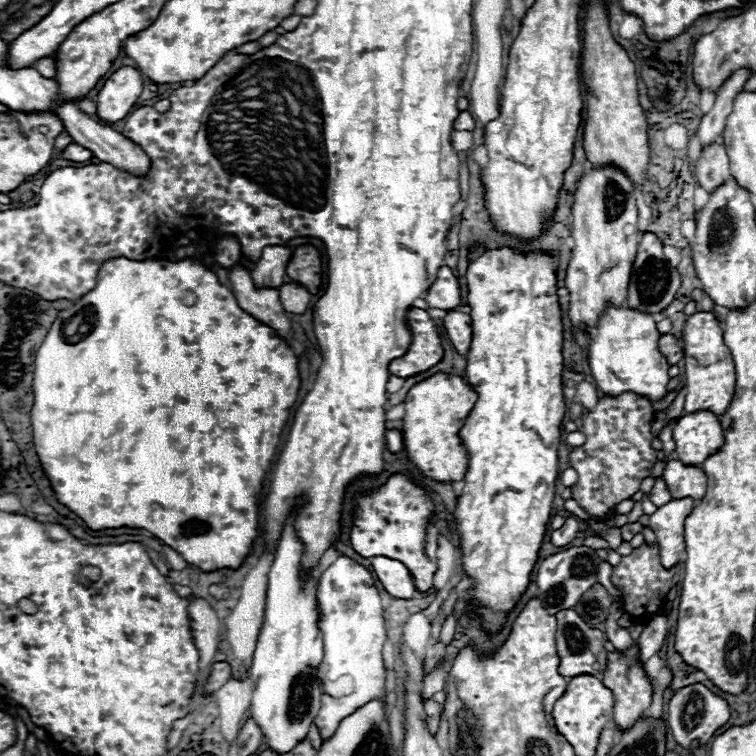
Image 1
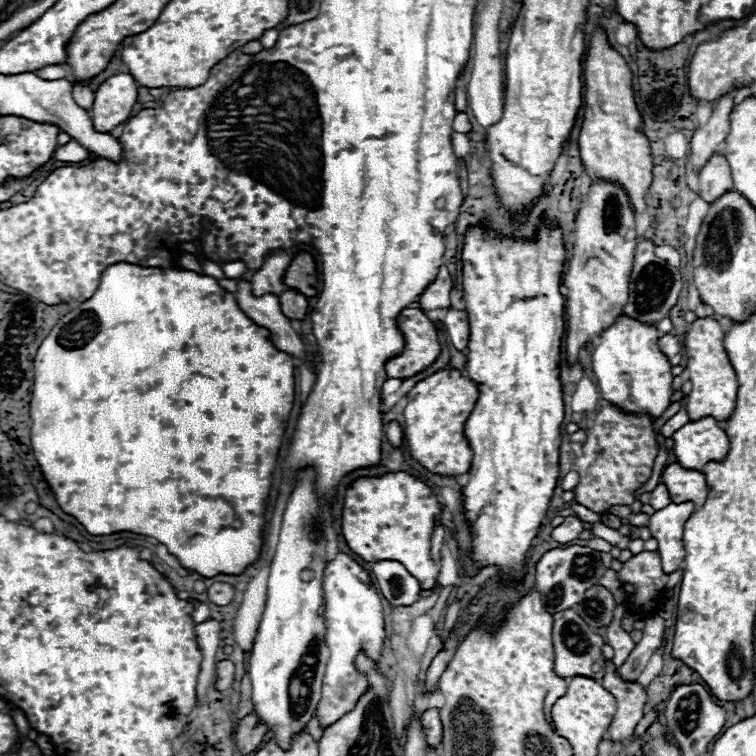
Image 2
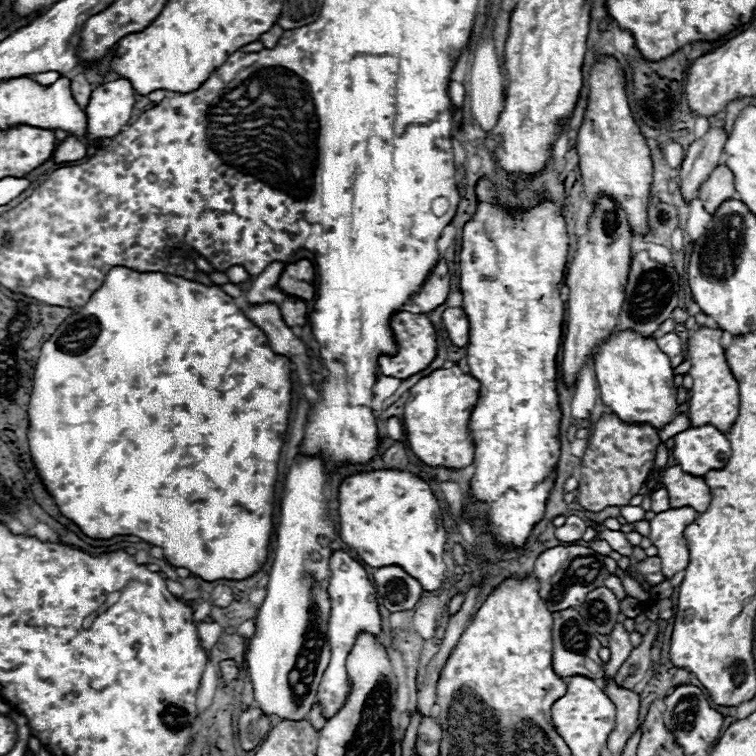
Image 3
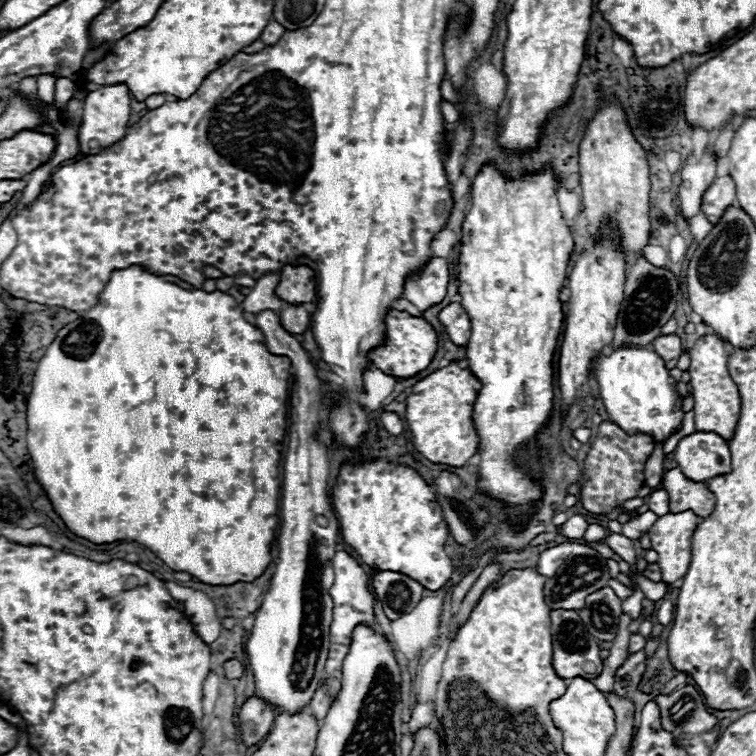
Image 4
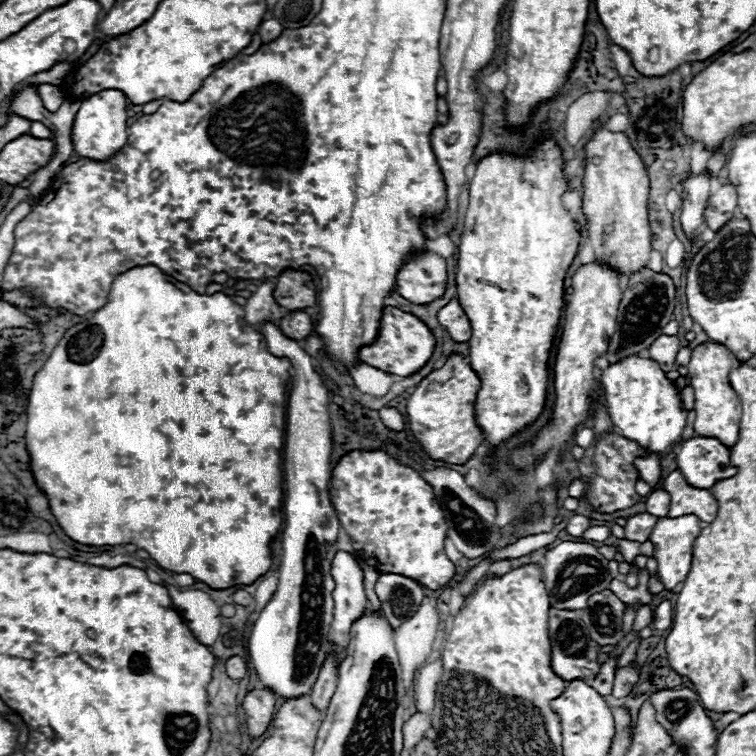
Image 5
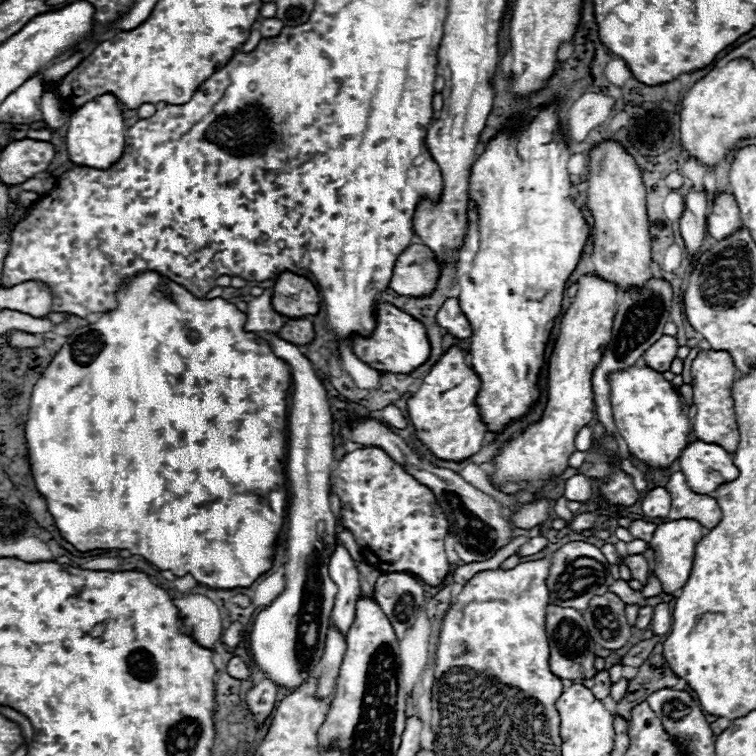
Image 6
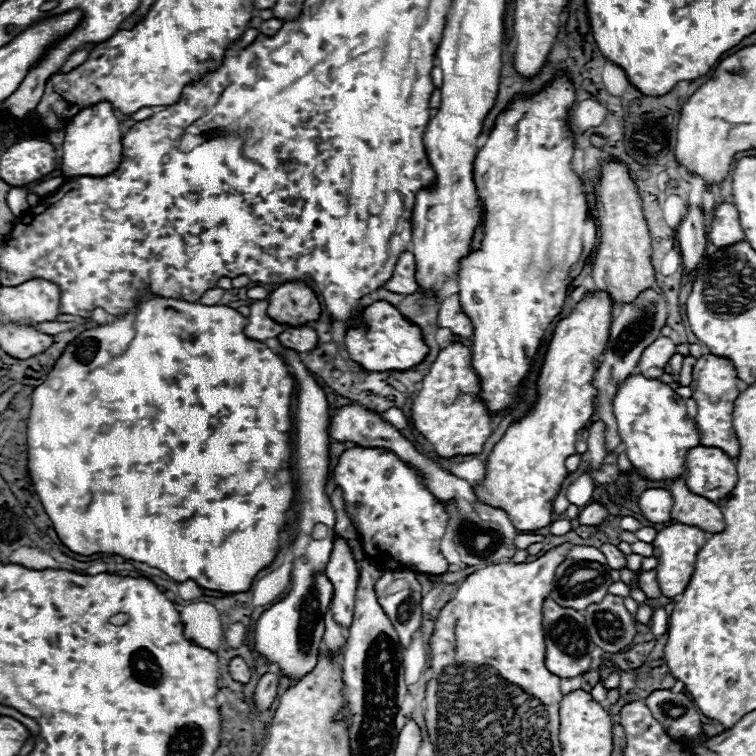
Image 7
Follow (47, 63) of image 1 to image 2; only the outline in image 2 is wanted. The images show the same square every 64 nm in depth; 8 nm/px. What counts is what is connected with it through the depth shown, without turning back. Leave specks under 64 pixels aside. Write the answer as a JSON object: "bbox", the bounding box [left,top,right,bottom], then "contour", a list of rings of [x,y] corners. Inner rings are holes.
{"bbox":[36,64,66,80],"contour":[[[52,64],[52,66],[40,68],[36,74],[38,74],[40,78],[44,78],[44,80],[56,80],[56,78],[64,78],[64,76],[66,76],[66,68]]]}

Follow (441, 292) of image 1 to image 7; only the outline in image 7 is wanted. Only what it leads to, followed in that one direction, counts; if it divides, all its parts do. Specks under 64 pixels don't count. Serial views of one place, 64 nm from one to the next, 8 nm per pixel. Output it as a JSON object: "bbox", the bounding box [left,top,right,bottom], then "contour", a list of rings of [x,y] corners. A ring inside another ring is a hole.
{"bbox":[384,250,420,294],"contour":[[[410,250],[400,254],[394,274],[386,282],[384,288],[390,292],[396,292],[396,294],[414,294],[416,290],[420,290],[420,286],[416,282],[416,262],[414,262],[414,254]]]}

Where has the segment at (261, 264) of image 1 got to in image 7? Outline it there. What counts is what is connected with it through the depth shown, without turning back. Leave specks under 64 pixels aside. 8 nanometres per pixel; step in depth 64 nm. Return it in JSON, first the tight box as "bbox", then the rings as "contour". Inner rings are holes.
{"bbox":[244,298,284,340],"contour":[[[268,298],[266,300],[254,300],[250,306],[250,316],[248,324],[244,328],[246,336],[252,336],[254,340],[266,340],[266,338],[276,338],[280,332],[284,332],[284,324],[278,324],[272,320],[268,314]]]}

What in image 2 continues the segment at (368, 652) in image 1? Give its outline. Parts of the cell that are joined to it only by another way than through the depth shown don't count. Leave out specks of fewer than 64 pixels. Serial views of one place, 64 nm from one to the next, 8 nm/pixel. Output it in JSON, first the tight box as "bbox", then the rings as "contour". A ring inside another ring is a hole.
{"bbox":[316,554,386,730],"contour":[[[338,554],[324,570],[322,580],[324,592],[324,624],[326,624],[326,646],[330,650],[330,658],[322,678],[322,698],[316,710],[316,718],[320,726],[326,730],[344,714],[348,714],[358,698],[368,690],[368,678],[364,672],[356,670],[356,656],[364,652],[372,662],[380,662],[382,646],[386,638],[384,630],[384,610],[378,588],[374,586],[370,574],[354,562],[348,554]]]}

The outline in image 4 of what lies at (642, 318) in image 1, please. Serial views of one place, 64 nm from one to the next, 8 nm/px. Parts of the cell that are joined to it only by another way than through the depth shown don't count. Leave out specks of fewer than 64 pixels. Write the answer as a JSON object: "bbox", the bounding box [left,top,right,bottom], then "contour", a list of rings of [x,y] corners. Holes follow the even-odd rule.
{"bbox":[594,346,684,442],"contour":[[[620,346],[610,354],[602,354],[594,376],[610,420],[620,424],[626,432],[646,432],[652,434],[656,442],[666,442],[680,426],[684,412],[680,410],[678,392],[674,382],[670,382],[670,370],[652,348]]]}

